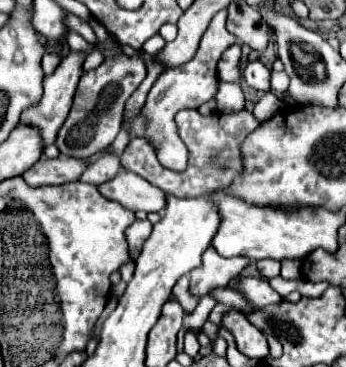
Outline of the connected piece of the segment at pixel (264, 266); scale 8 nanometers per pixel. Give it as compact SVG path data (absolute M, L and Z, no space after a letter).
M261 259L261 261L257 261L259 273L261 273L263 277L267 277L267 279L277 277L277 275L279 275L279 267L281 267L281 263L275 261L275 259Z

